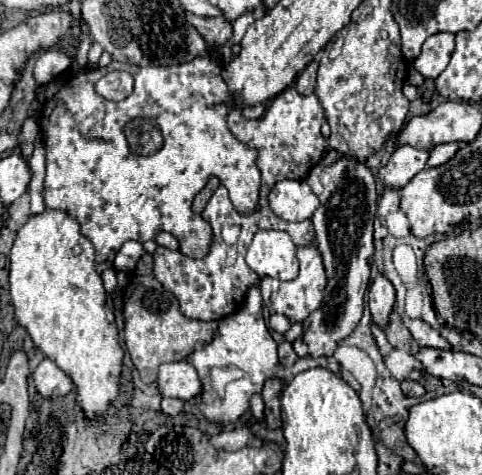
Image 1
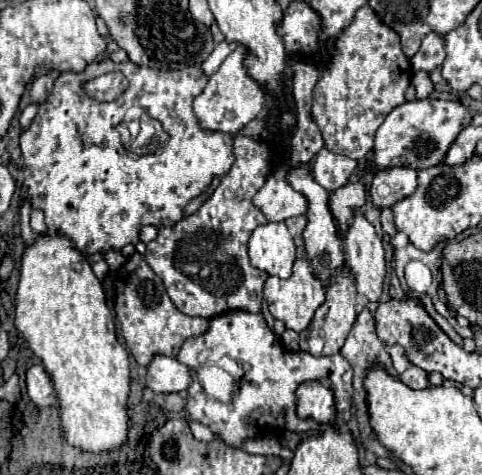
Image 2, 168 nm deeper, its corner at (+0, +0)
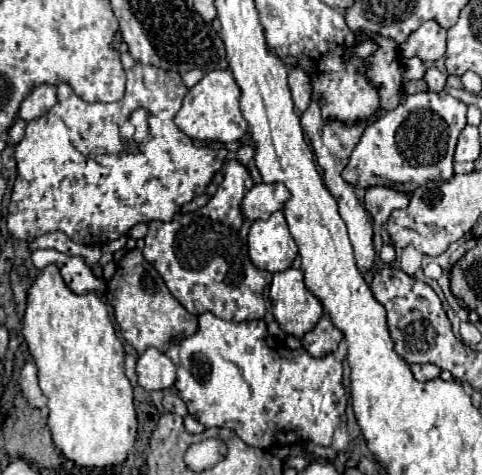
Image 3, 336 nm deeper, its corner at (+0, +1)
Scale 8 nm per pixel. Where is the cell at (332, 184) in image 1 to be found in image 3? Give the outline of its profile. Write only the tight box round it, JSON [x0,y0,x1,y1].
[301,314,343,358]

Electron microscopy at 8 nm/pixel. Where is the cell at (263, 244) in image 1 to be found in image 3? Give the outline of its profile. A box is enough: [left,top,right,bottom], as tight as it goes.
[249,212,297,274]

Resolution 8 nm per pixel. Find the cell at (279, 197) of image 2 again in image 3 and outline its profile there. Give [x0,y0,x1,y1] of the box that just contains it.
[241,184,289,220]

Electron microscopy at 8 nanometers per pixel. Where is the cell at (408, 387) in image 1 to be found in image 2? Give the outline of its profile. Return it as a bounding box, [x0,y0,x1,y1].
[399,365,429,389]

